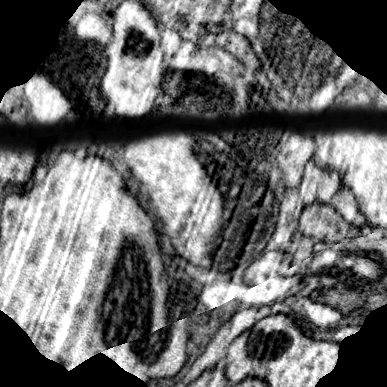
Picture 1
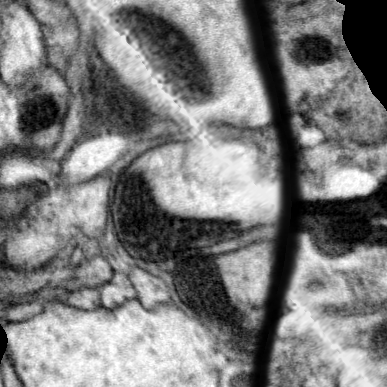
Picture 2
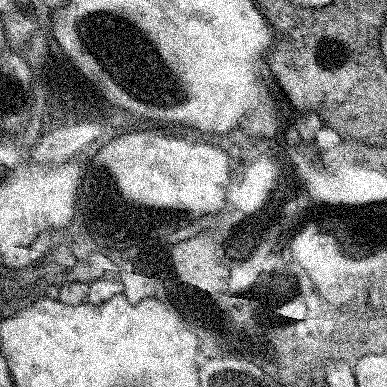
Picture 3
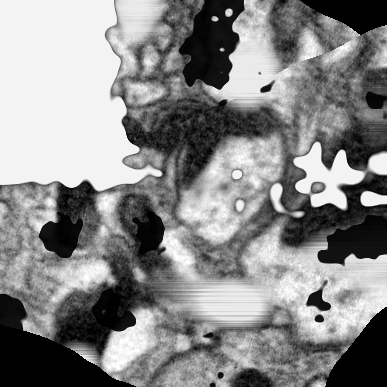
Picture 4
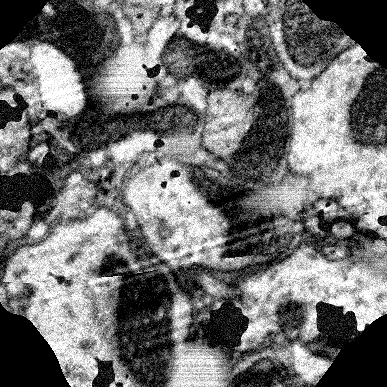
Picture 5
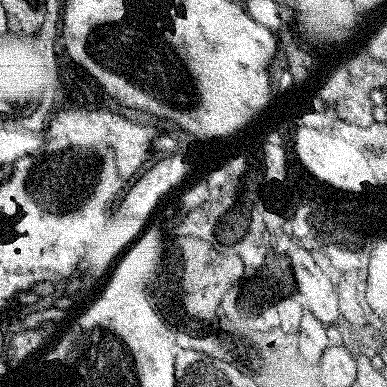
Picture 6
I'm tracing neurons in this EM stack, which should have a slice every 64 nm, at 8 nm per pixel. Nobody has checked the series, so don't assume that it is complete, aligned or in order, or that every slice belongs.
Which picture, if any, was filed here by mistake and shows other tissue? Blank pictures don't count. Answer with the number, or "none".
none

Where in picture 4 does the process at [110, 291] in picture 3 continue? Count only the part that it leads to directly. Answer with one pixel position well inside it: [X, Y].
[149, 58]

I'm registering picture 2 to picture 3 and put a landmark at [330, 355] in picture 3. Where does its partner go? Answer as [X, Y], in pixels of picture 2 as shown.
[306, 360]

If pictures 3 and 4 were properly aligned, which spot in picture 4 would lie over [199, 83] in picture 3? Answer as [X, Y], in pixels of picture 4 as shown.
[292, 260]

